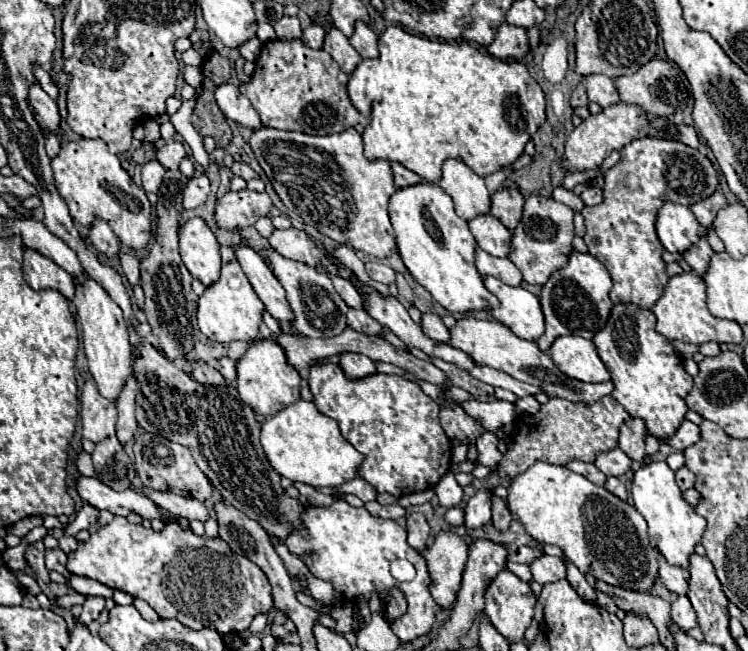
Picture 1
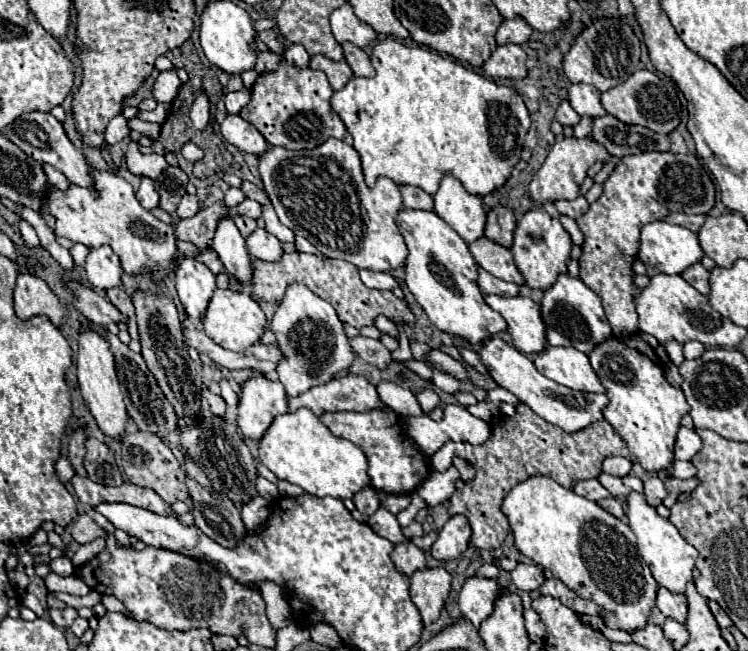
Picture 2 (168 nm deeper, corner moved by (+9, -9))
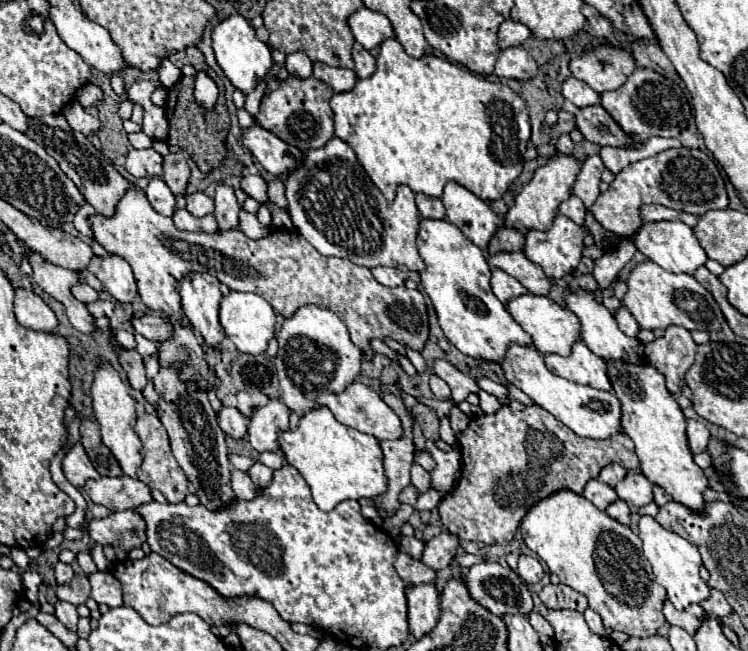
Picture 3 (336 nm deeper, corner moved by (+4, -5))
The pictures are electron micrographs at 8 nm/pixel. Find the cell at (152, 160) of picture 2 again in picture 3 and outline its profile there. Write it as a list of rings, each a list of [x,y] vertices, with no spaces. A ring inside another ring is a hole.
[[[153,148],[129,150],[125,168],[127,168],[127,172],[131,172],[135,178],[143,178],[143,176],[153,178],[153,176],[161,176],[161,172],[163,172],[161,160],[163,160],[163,156],[157,154]]]

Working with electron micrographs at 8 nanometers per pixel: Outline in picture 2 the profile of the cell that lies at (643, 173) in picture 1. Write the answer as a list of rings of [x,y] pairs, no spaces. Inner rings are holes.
[[[640,152],[624,156],[602,186],[602,196],[576,220],[584,234],[580,280],[602,298],[606,318],[616,336],[636,334],[638,314],[634,300],[642,288],[634,284],[632,264],[638,258],[642,226],[654,220],[664,220],[670,212],[708,214],[714,208],[716,190],[696,156],[672,152]]]

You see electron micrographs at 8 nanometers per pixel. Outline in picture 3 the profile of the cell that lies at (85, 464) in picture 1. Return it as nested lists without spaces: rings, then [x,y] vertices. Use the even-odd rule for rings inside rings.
[[[129,476],[95,478],[95,480],[89,480],[83,486],[83,490],[89,494],[89,498],[95,504],[101,504],[111,512],[139,508],[141,504],[147,504],[153,500],[149,488],[143,482],[133,480]]]

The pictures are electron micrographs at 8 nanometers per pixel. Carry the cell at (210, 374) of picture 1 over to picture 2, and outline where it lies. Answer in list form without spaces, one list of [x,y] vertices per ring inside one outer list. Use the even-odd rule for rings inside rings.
[[[204,388],[200,396],[202,396],[202,408],[204,408],[204,410],[210,410],[210,412],[216,414],[216,416],[224,416],[224,412],[226,412],[226,402],[224,402],[220,396],[212,394],[208,388]]]

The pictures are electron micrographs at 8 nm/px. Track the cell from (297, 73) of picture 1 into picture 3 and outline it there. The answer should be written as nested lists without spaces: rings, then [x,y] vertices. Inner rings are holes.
[[[289,76],[285,82],[279,84],[275,92],[265,96],[261,100],[261,108],[257,114],[257,124],[269,132],[273,132],[277,138],[281,138],[287,144],[293,144],[301,150],[311,150],[311,148],[321,148],[325,146],[327,140],[333,138],[333,110],[329,106],[333,92],[331,88],[317,80],[297,80],[295,76]]]

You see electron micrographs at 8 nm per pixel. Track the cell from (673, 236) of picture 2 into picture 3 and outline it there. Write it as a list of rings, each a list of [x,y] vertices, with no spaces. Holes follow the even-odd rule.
[[[651,222],[651,224],[643,224],[637,238],[635,238],[635,246],[655,264],[659,264],[663,270],[667,272],[685,272],[685,274],[693,274],[699,266],[703,266],[707,262],[707,254],[705,250],[699,246],[693,230],[687,224],[681,222]]]

